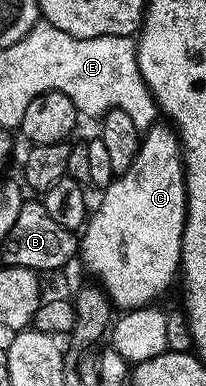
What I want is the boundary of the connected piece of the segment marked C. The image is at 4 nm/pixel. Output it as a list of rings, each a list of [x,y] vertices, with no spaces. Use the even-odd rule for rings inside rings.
[[[157,122],[143,133],[140,149],[134,158],[134,162],[130,166],[130,170],[126,170],[126,174],[115,177],[110,187],[103,189],[100,200],[100,209],[91,213],[90,219],[87,221],[86,227],[82,232],[82,239],[78,244],[78,252],[82,257],[84,256],[84,264],[93,272],[95,279],[98,281],[101,288],[107,292],[113,305],[120,310],[144,310],[147,309],[148,303],[151,300],[156,300],[168,287],[172,284],[172,279],[177,279],[180,271],[180,251],[182,250],[182,234],[184,233],[184,223],[188,217],[188,199],[186,198],[186,186],[184,185],[184,157],[180,150],[179,135],[171,123]]]

